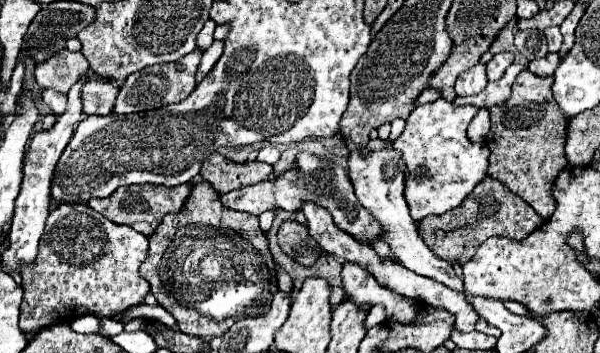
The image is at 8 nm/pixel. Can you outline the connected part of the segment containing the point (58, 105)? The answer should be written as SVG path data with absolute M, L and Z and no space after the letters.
M47 89L47 91L43 91L43 101L51 107L51 111L53 111L55 115L65 113L65 107L67 107L67 95L57 93L57 91L53 91L53 89Z

